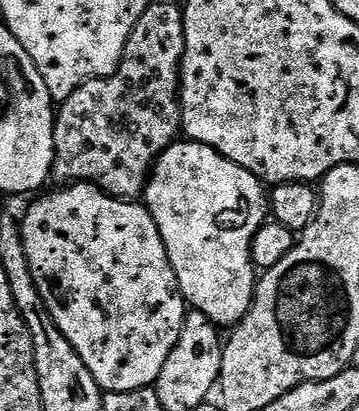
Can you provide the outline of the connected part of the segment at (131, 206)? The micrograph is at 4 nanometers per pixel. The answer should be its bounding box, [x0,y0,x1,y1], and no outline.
[21,182,188,393]

